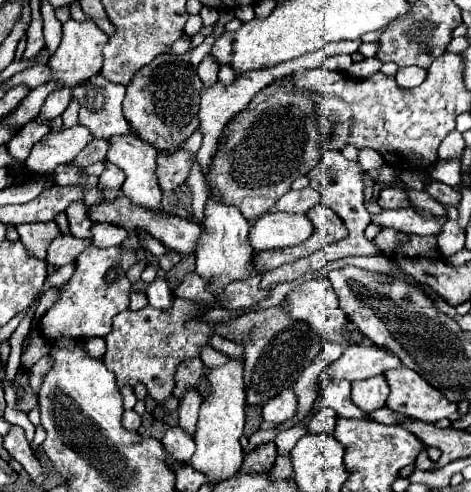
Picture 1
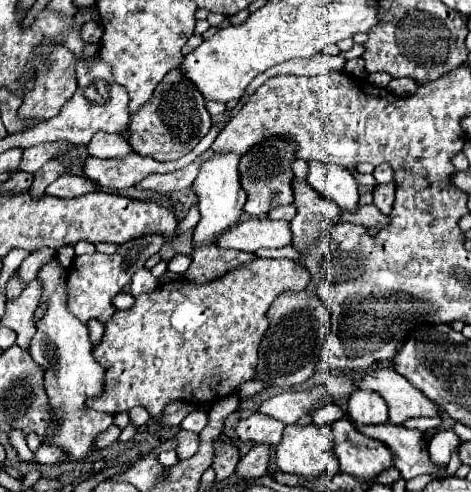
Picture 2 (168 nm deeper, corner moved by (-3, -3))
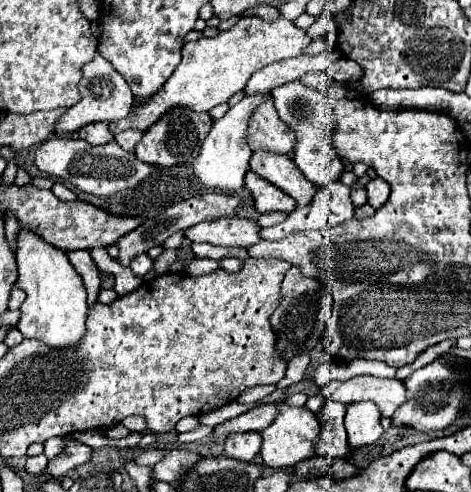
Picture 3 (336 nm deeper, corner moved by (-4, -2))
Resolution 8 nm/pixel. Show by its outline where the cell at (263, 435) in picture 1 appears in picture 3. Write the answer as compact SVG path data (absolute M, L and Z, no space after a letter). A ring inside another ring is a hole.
M200 425L192 431L178 434L177 438L181 443L191 443L208 437L211 431L213 432L213 428L206 425Z

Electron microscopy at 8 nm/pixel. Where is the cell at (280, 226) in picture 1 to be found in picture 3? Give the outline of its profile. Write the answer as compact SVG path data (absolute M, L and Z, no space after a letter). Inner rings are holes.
M218 218L202 220L188 228L184 236L190 242L208 242L214 246L252 246L260 242L260 226L246 218Z

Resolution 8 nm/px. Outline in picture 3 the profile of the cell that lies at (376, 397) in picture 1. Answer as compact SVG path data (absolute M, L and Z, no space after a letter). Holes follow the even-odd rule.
M372 402L350 404L344 418L344 426L352 450L360 450L368 444L374 444L384 432L384 428L380 426L380 410Z

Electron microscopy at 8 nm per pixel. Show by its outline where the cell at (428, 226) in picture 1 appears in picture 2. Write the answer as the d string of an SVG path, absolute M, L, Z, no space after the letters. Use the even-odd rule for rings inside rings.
M359 205L359 211L357 213L347 213L343 211L343 221L349 221L349 223L357 223L365 229L385 229L391 225L391 217L389 215L383 215L377 207L373 205Z

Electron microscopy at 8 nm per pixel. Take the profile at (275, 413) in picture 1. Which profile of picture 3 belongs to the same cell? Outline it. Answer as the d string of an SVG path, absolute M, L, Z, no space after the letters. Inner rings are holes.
M242 432L242 434L230 434L224 442L224 452L228 458L246 460L250 462L258 450L260 450L260 434L258 432Z

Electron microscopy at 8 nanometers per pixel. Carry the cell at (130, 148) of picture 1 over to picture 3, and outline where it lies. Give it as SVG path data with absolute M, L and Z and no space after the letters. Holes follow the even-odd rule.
M92 122L92 124L88 124L88 126L82 126L80 130L78 130L78 136L82 138L82 140L88 140L92 146L100 146L100 144L106 144L106 142L110 142L114 136L110 134L110 130L108 130L108 124L104 124L104 122Z

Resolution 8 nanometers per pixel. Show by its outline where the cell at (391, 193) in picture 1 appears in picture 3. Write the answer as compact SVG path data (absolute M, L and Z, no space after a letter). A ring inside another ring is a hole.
M372 178L366 184L366 194L368 194L368 204L372 208L380 208L390 196L390 184L382 178Z

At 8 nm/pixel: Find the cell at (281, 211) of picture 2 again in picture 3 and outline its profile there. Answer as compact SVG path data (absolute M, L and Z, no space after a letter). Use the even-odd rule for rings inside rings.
M268 212L268 214L260 214L256 224L260 224L260 226L274 226L274 224L284 222L284 220L286 220L286 214L282 214L282 212Z

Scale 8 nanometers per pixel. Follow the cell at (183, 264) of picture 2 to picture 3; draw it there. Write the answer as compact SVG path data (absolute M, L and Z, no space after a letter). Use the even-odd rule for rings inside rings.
M194 258L190 264L186 264L186 272L188 272L188 274L210 274L210 272L214 272L214 270L220 270L220 268L222 268L220 262L208 260L208 258L204 258L204 260Z

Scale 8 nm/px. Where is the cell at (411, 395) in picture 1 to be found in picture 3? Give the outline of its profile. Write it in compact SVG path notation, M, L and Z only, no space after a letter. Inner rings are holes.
M356 376L346 382L330 382L322 386L322 396L346 406L354 402L374 402L386 418L390 418L396 408L406 402L404 384L400 380L384 380L376 376Z

